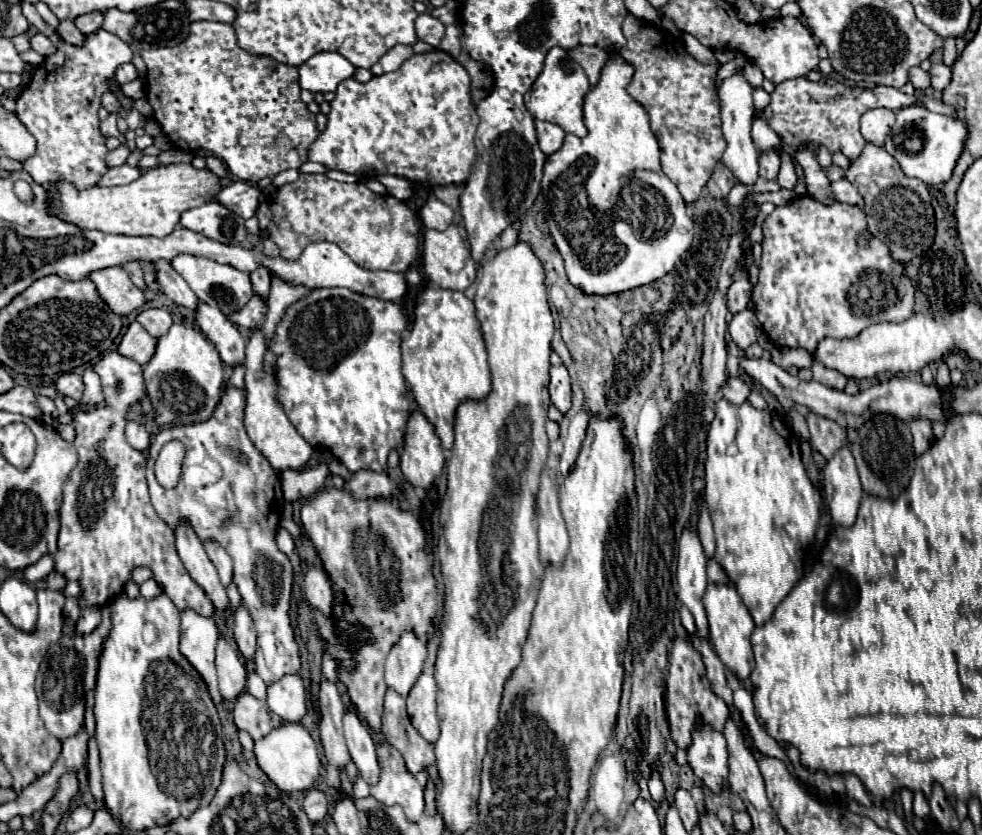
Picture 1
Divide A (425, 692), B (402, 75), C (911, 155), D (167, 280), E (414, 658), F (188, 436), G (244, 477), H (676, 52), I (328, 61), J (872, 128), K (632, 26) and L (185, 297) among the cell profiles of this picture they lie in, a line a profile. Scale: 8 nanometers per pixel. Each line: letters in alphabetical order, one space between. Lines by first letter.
A
B
C
D L
E
F G
H K
I
J

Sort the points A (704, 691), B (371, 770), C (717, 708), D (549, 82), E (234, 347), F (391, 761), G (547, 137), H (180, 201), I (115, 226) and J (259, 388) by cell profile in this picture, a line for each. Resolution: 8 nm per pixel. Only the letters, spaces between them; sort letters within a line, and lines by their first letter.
A C
B
D
E
F
G
H I
J

